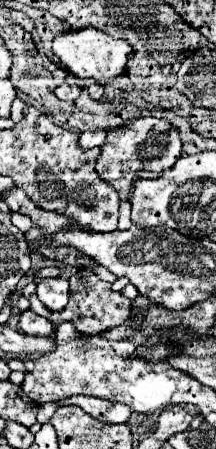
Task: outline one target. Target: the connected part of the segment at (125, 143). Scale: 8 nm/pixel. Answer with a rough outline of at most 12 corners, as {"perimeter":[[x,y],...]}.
{"perimeter":[[136,118],[108,130],[96,172],[128,200],[140,170],[180,158],[178,130]]}

